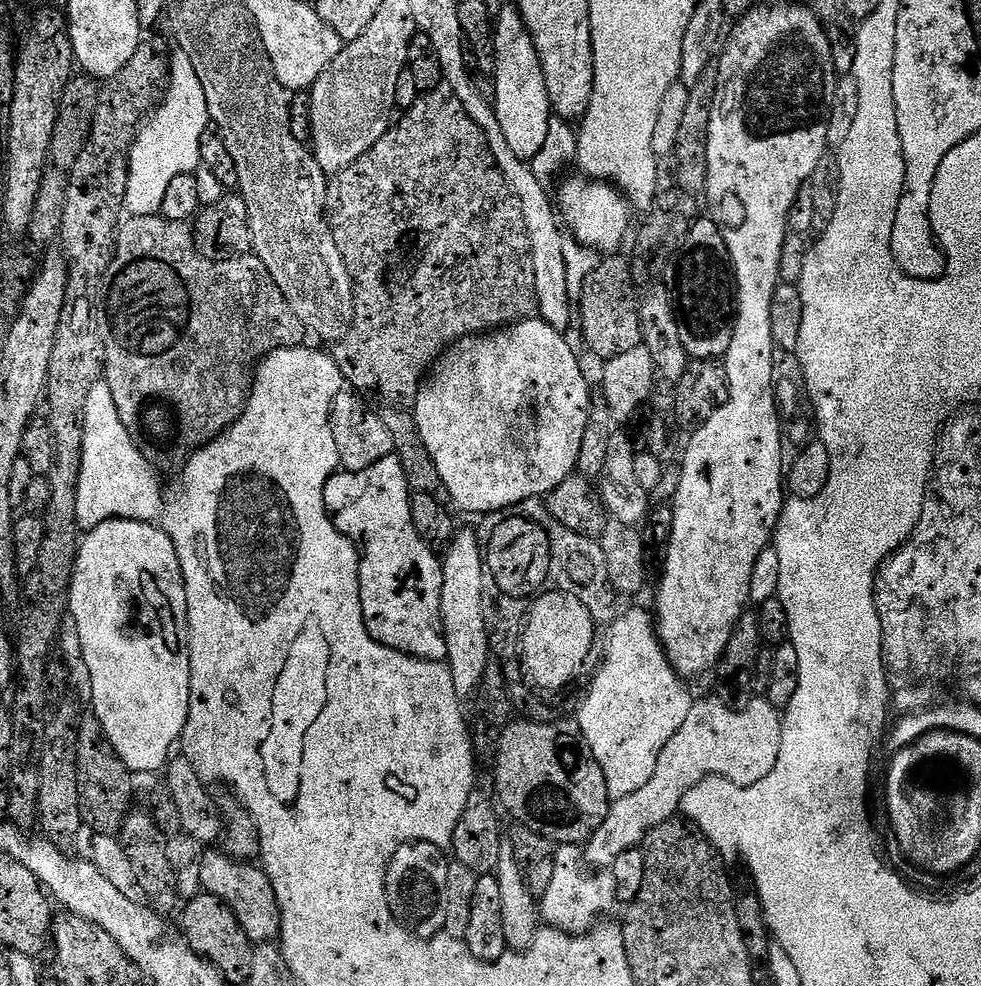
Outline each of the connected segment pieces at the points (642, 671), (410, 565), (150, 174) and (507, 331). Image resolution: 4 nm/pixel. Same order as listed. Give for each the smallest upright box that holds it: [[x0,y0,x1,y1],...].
[[580,610,694,800],[324,455,447,661],[125,50,210,218],[416,318,593,514]]

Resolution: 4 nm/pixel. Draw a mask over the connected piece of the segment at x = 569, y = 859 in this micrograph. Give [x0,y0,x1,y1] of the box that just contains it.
[540,845,618,935]

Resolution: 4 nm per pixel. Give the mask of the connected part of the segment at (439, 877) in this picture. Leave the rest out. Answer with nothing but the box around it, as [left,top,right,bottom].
[384,842,448,940]

